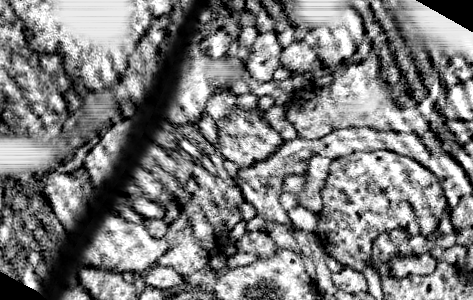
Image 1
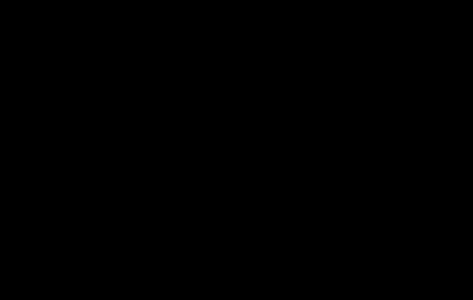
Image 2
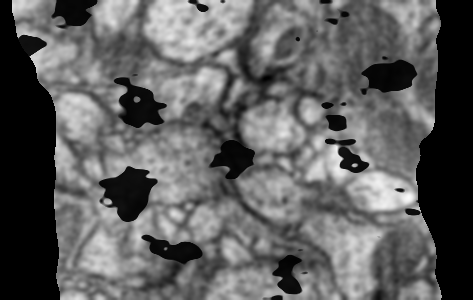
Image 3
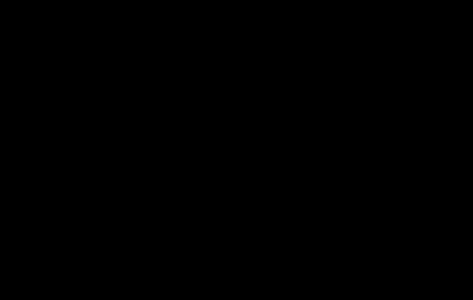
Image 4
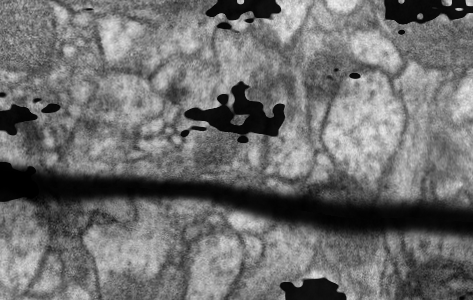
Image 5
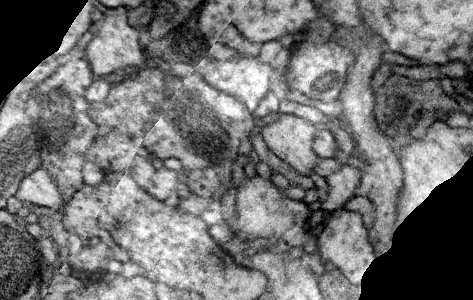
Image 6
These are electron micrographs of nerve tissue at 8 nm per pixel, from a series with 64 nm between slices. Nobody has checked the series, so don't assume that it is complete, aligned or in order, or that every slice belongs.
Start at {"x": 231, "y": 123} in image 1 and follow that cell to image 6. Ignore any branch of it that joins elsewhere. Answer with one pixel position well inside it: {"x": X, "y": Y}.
{"x": 263, "y": 211}

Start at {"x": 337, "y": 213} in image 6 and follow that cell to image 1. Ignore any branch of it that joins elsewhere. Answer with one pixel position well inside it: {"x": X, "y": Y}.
{"x": 336, "y": 37}

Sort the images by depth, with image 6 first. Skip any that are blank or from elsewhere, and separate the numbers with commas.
6, 5, 3, 1

